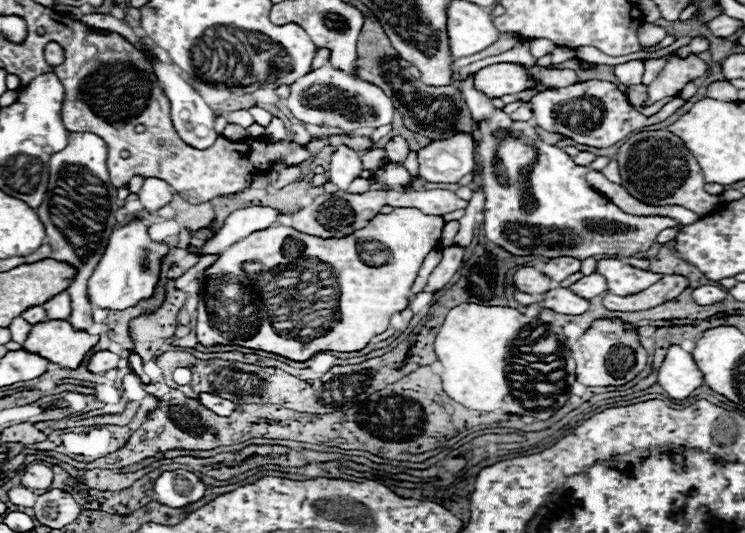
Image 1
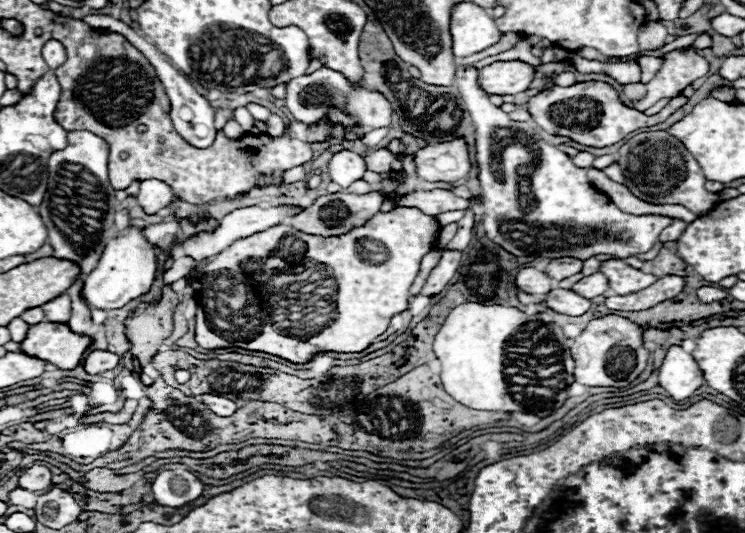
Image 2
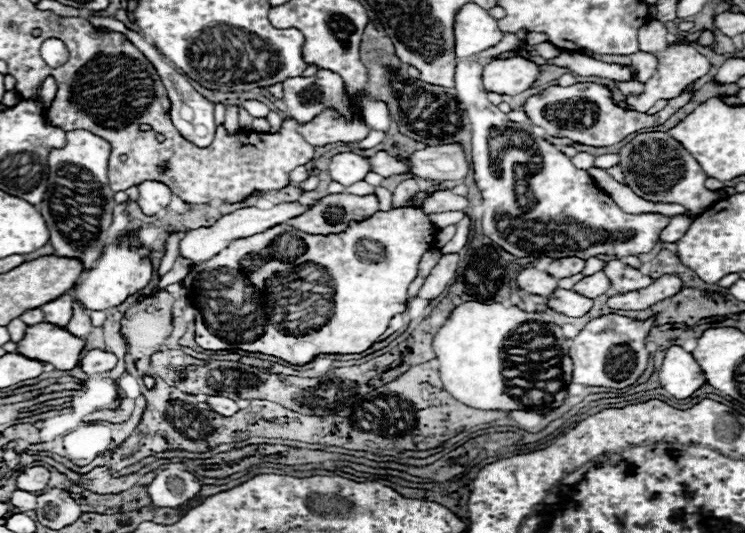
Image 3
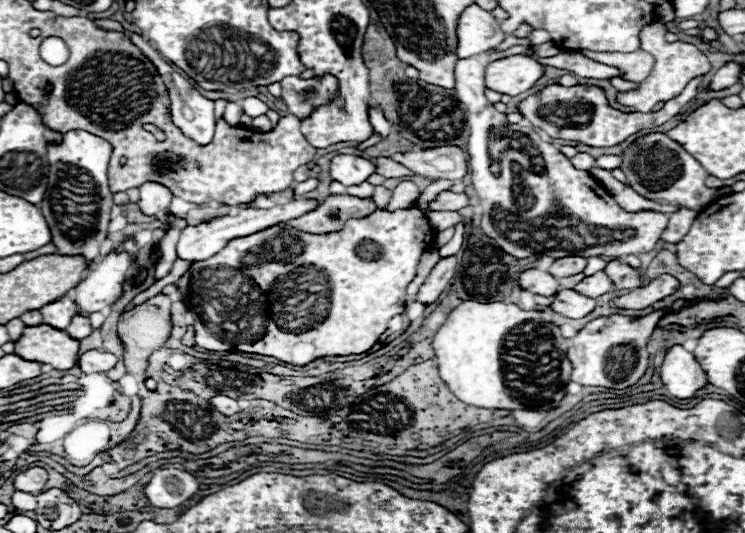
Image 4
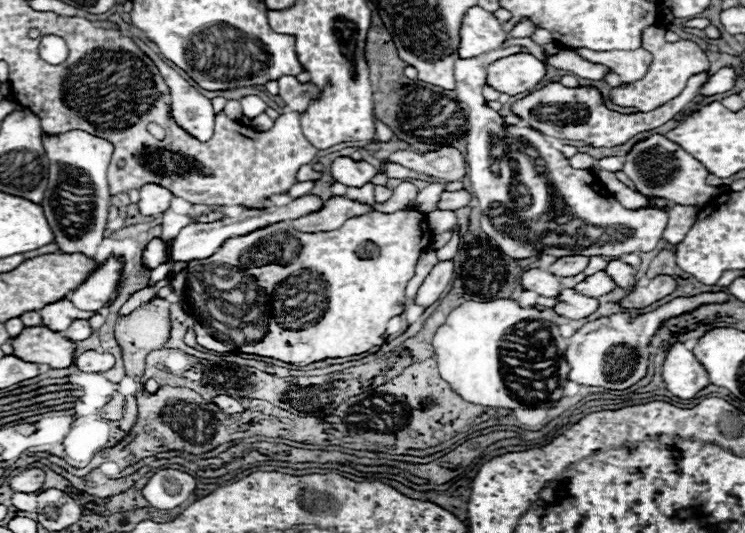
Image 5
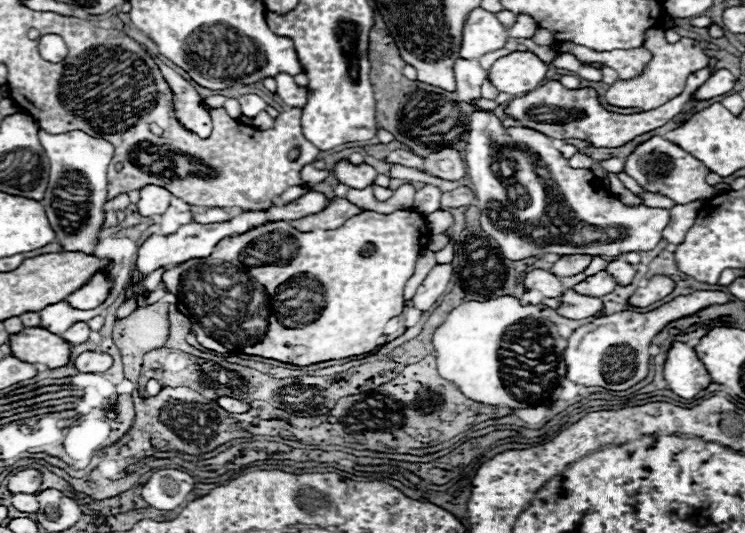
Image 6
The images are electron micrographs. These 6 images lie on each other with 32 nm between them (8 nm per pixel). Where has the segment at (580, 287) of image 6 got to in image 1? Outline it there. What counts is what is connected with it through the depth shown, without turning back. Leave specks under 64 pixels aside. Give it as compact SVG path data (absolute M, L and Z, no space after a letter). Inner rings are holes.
M594 272L594 274L590 274L590 276L584 276L584 278L578 280L576 284L572 284L570 290L576 292L580 298L590 300L590 298L594 298L594 296L604 294L604 292L608 290L608 284L606 284L604 276L600 276L600 274Z

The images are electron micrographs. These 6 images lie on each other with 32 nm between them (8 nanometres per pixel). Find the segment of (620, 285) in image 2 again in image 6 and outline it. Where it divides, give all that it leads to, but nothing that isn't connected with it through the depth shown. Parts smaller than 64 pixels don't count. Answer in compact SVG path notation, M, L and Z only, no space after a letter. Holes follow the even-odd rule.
M612 260L612 262L608 262L606 272L610 276L614 276L618 284L630 284L632 278L634 278L634 274L636 274L634 266L628 264L628 262L624 262L624 260Z

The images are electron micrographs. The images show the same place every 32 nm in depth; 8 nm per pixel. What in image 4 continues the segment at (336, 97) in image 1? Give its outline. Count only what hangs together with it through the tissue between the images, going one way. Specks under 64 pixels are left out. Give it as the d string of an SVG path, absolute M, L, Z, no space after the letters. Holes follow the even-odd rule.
M326 76L322 82L316 80L300 80L300 78L282 78L282 102L286 104L288 112L308 118L308 112L316 104L324 104L328 96L336 90L336 78ZM370 108L370 122L372 122L374 130L376 130L382 138L386 138L386 136L390 134L390 124L388 124L386 118L382 116L382 112L378 112L376 108Z

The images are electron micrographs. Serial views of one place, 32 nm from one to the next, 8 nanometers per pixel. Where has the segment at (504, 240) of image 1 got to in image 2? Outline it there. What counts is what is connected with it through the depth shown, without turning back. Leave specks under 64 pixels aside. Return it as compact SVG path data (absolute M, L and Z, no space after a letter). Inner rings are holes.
M474 64L456 68L456 88L460 92L462 102L466 104L472 124L474 124L474 160L476 160L476 176L480 180L482 190L482 228L486 238L502 246L506 252L514 256L546 256L546 258L580 258L586 260L596 254L610 254L616 258L634 256L640 252L648 252L656 242L660 232L672 224L672 218L658 214L626 214L622 212L604 192L590 184L586 176L586 168L576 168L572 158L560 152L556 146L546 144L534 132L530 122L512 122L508 114L504 114L498 106L488 100L488 94L478 84L480 68Z

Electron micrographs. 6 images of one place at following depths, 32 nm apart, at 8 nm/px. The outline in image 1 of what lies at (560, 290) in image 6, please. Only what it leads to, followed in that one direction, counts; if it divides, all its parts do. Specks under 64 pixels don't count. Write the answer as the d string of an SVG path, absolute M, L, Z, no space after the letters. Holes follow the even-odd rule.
M526 266L514 274L514 286L516 286L516 290L526 292L526 294L544 294L544 292L552 290L556 286L556 282L552 282L540 270Z

